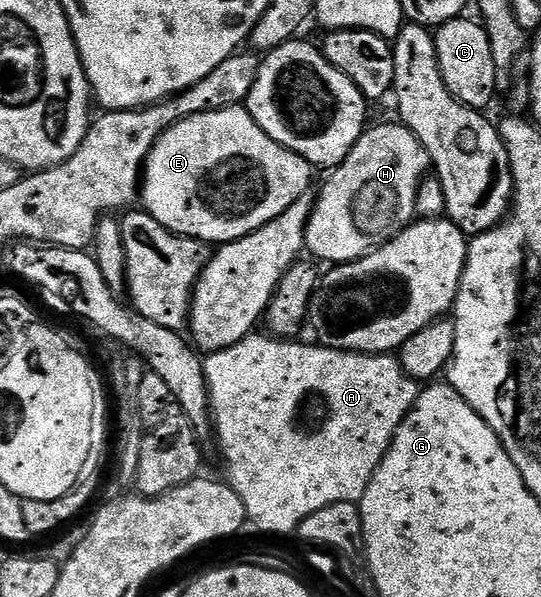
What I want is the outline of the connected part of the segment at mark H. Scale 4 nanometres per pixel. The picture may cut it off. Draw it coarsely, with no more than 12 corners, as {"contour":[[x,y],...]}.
{"contour":[[401,122],[332,169],[304,247],[355,264],[416,219],[431,159]]}

